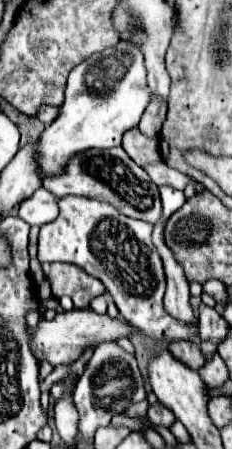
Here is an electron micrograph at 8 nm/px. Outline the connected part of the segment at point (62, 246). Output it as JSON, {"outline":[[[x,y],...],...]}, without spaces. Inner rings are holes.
{"outline":[[[85,197],[59,199],[59,217],[39,231],[39,261],[65,261],[79,265],[89,275],[103,281],[113,297],[121,317],[145,331],[155,341],[193,339],[197,341],[197,329],[169,317],[163,307],[165,275],[159,253],[151,243],[151,223],[121,217],[121,213],[109,203],[95,203]]]}

